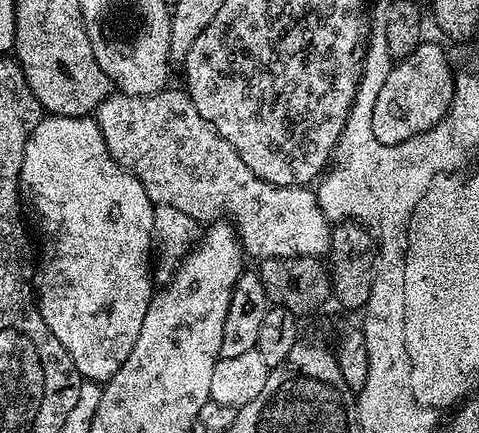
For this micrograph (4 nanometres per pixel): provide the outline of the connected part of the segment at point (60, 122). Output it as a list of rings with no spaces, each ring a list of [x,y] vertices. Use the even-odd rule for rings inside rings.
[[[41,116],[38,127],[30,131],[30,139],[26,139],[26,151],[22,151],[22,171],[20,172],[20,188],[23,196],[32,200],[36,208],[36,217],[40,220],[40,229],[44,232],[44,246],[38,249],[38,264],[34,269],[34,296],[40,308],[42,319],[46,319],[46,327],[54,331],[58,343],[66,347],[70,359],[74,359],[74,367],[80,372],[84,381],[103,383],[112,378],[126,363],[126,355],[134,351],[134,343],[138,343],[138,331],[142,331],[142,319],[146,319],[146,307],[150,307],[150,299],[154,292],[154,206],[150,195],[146,195],[146,187],[130,171],[126,171],[112,158],[106,145],[106,139],[91,116],[87,117],[53,117]]]

